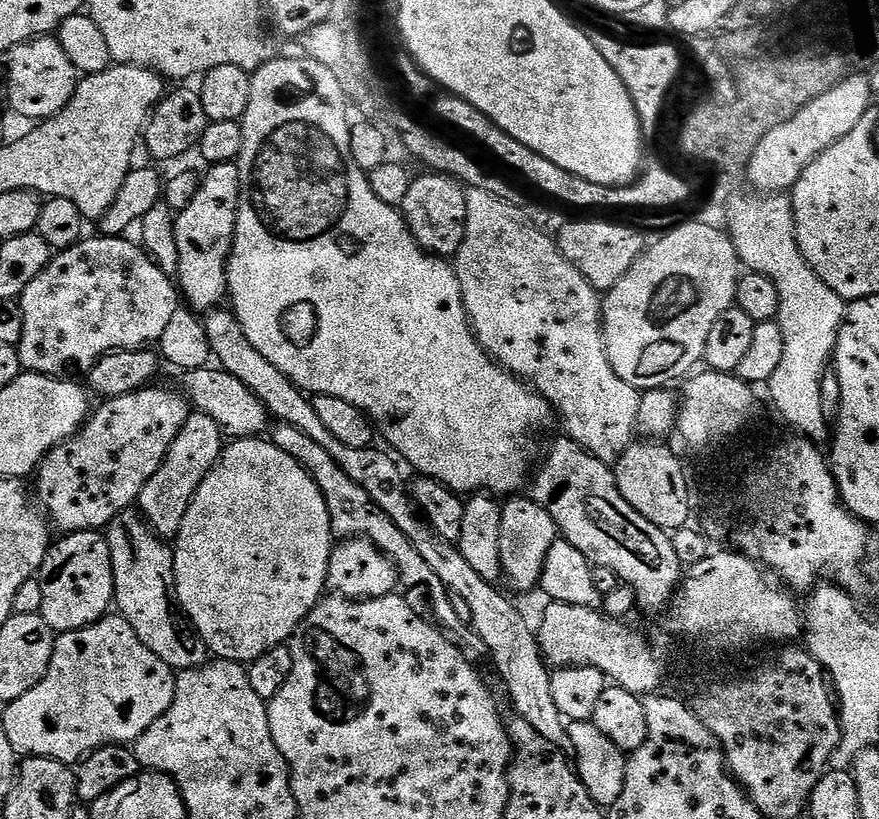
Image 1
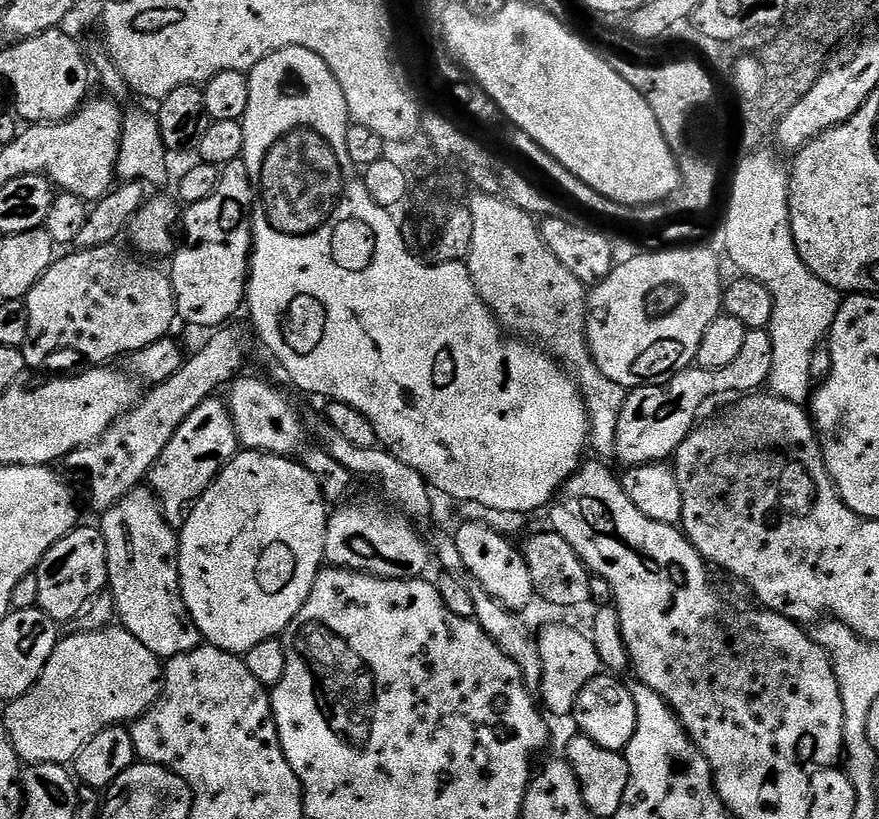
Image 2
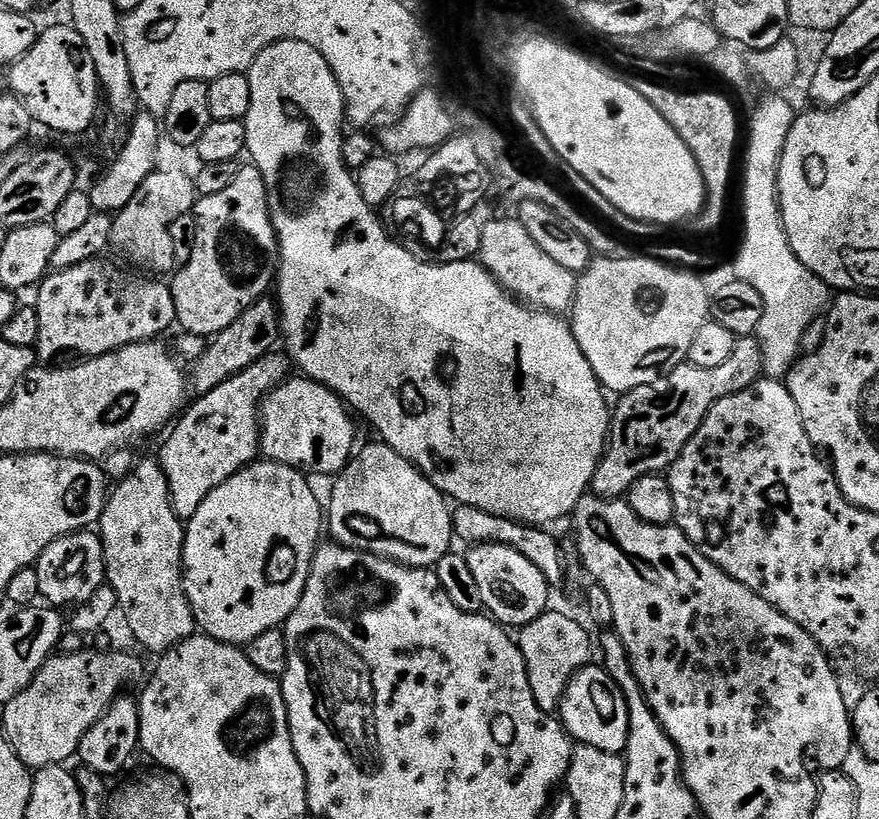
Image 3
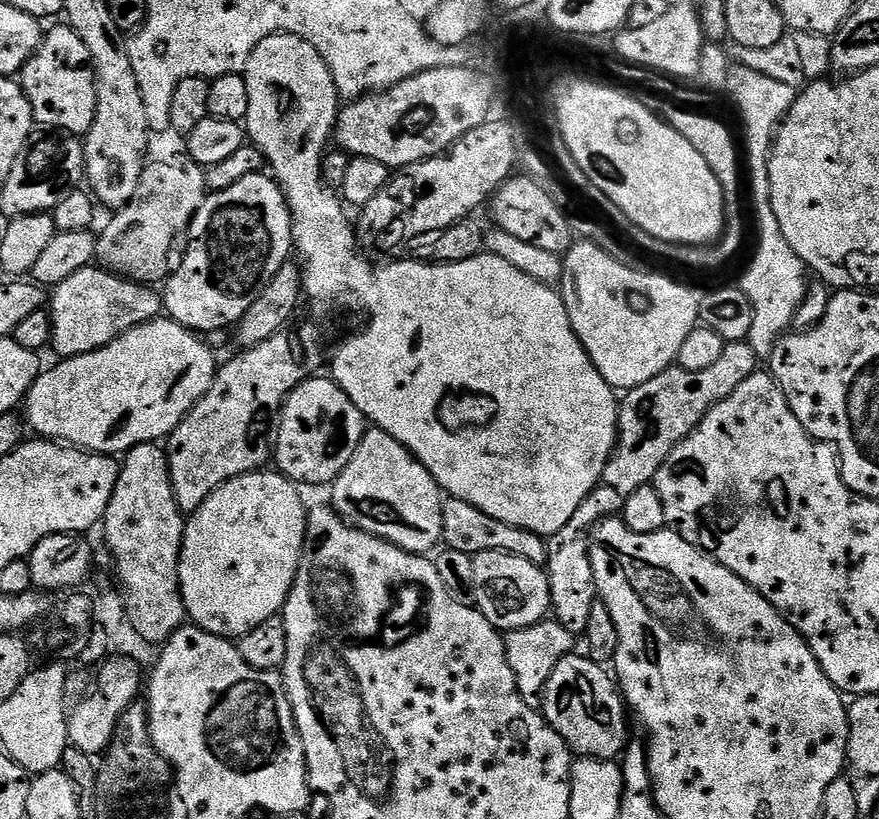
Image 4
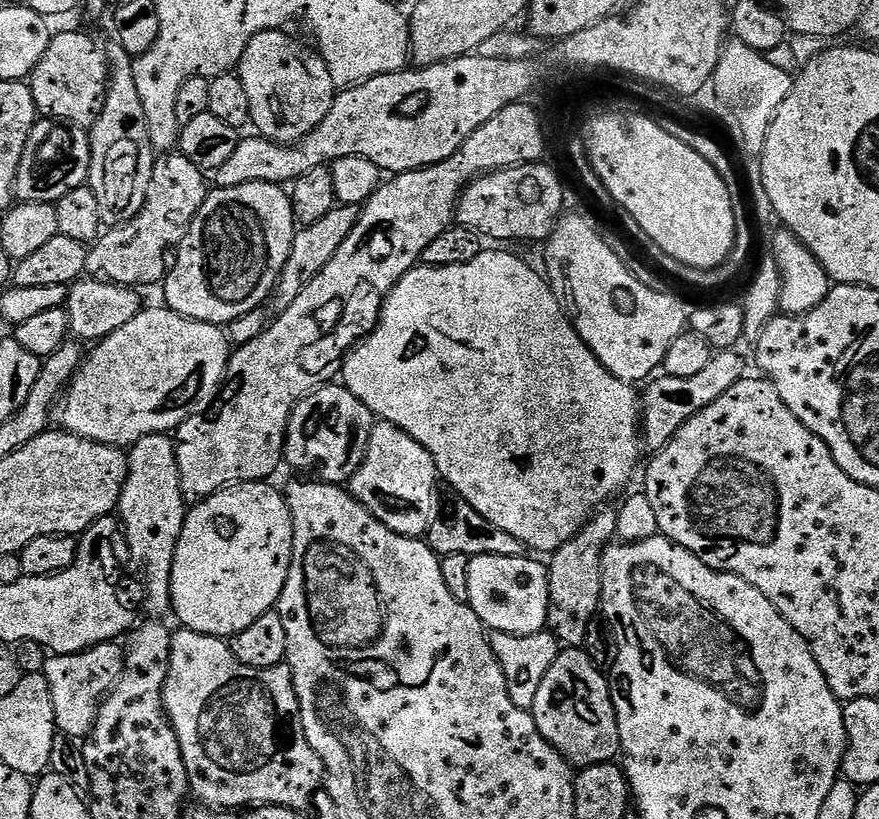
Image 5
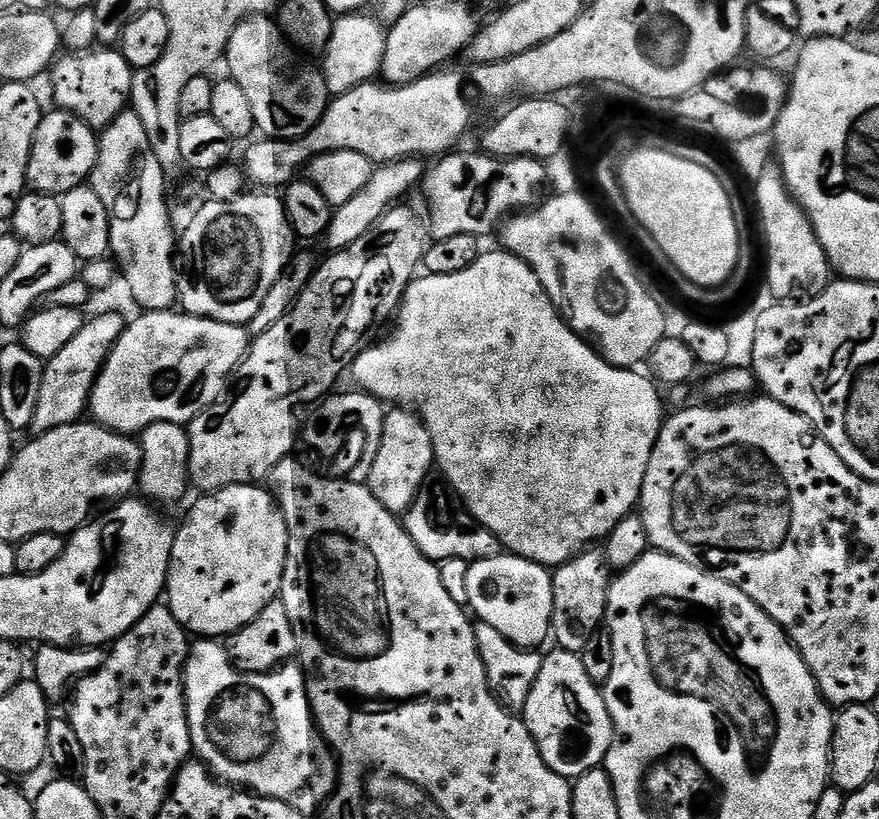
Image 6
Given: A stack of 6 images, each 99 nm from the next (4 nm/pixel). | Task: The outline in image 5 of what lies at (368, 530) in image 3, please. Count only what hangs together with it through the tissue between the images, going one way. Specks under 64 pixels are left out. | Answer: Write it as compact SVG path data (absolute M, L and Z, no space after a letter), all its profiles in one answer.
M380 420L372 425L368 449L364 455L362 466L358 466L358 470L352 476L350 491L352 497L363 508L370 510L370 514L374 518L378 518L378 522L382 522L382 526L386 526L403 536L420 538L427 533L429 526L432 524L434 515L432 495L436 492L436 480L438 481L436 463L426 450L426 446L414 442L414 438L410 438L410 434L406 434L406 430L402 430L385 420Z

